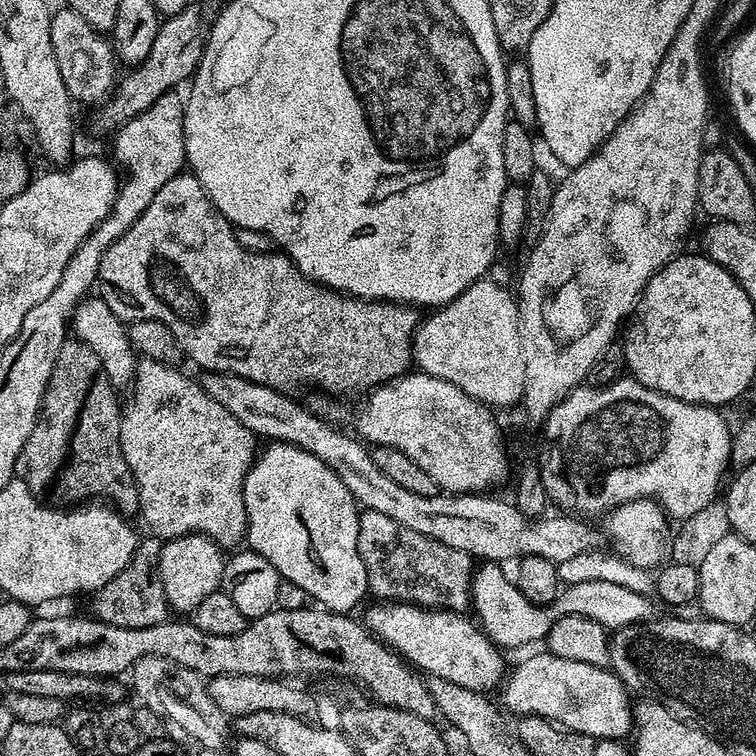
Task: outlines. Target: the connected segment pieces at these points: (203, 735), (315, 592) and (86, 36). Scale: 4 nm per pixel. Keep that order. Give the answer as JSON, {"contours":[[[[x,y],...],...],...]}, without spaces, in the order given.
{"contours":[[[[143,656],[132,665],[131,676],[132,684],[136,687],[136,700],[141,705],[155,708],[177,737],[183,738],[189,745],[197,744],[208,752],[229,751],[230,720],[222,710],[218,710],[218,706],[214,706],[205,677],[186,666],[178,666],[178,662],[157,656]]],[[[272,442],[267,447],[253,460],[252,469],[244,479],[247,547],[266,558],[270,566],[279,570],[283,579],[294,582],[294,586],[302,586],[317,605],[330,612],[351,613],[351,608],[358,607],[360,599],[369,595],[366,566],[362,562],[362,554],[358,554],[361,509],[350,490],[346,490],[346,482],[342,482],[342,478],[338,478],[322,458],[314,458],[314,454],[293,444]]],[[[61,6],[52,12],[50,42],[54,46],[54,58],[58,58],[58,70],[64,79],[68,95],[73,101],[99,105],[113,95],[118,80],[118,61],[107,35],[90,27],[74,9]]]]}

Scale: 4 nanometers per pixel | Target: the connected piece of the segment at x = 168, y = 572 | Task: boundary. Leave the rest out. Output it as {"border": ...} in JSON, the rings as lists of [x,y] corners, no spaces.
{"border":[[[192,533],[165,541],[160,549],[158,571],[169,607],[178,614],[191,613],[208,594],[221,587],[225,563],[220,546],[207,536]]]}

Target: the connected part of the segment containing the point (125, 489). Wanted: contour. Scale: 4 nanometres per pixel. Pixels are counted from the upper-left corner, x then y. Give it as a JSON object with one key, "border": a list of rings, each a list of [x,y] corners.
{"border":[[[101,374],[94,378],[90,386],[84,405],[80,411],[80,417],[73,430],[71,444],[68,447],[68,457],[54,481],[54,491],[64,496],[69,492],[72,496],[92,496],[88,498],[99,498],[115,508],[125,518],[135,517],[140,510],[140,495],[136,489],[134,478],[130,474],[130,466],[126,466],[126,458],[122,454],[120,445],[120,413],[122,411],[122,400],[118,395],[117,388],[110,383],[108,377]]]}

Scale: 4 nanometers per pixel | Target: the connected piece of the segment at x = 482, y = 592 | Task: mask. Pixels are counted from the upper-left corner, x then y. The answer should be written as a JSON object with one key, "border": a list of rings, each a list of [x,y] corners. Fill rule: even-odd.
{"border":[[[484,562],[473,571],[470,604],[478,616],[476,620],[481,631],[486,633],[493,644],[504,650],[518,648],[538,640],[543,641],[553,628],[554,622],[558,618],[566,617],[566,613],[558,608],[557,599],[548,605],[530,602],[521,591],[517,590],[509,575],[507,578],[501,568],[503,567],[499,563]],[[528,619],[532,620],[536,630],[528,630]]]}

